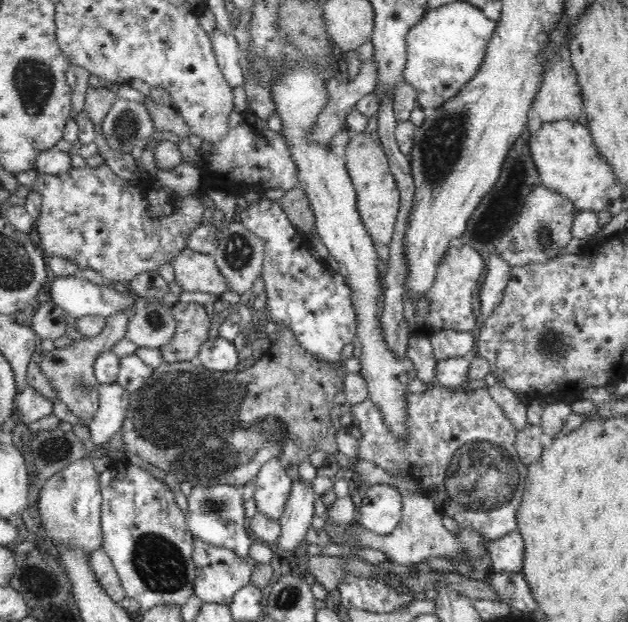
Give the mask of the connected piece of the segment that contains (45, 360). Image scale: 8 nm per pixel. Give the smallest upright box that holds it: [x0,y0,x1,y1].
[40,310,129,425]

